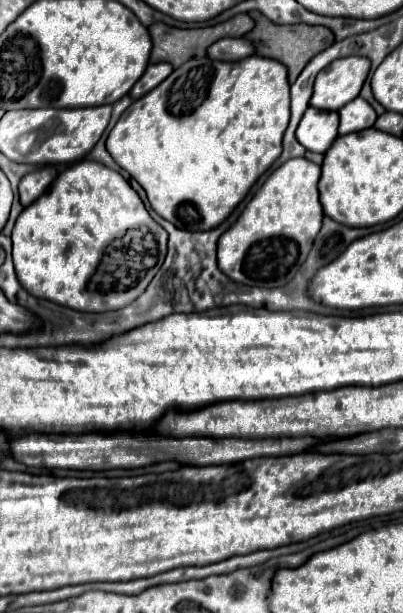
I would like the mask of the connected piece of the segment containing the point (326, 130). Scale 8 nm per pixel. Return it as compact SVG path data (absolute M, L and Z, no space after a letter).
M308 107L296 129L296 139L308 151L326 153L336 137L338 137L338 113Z

